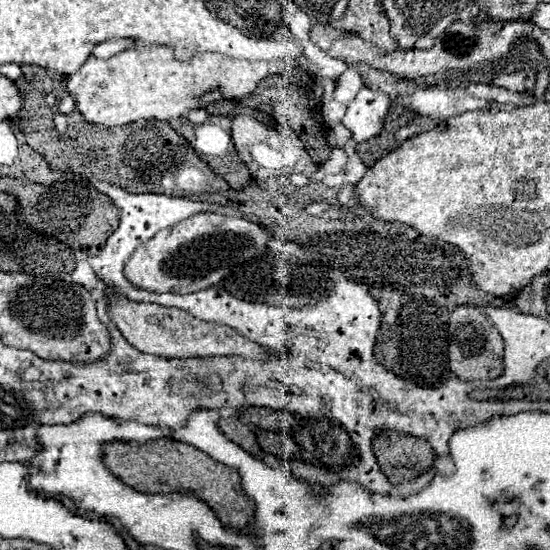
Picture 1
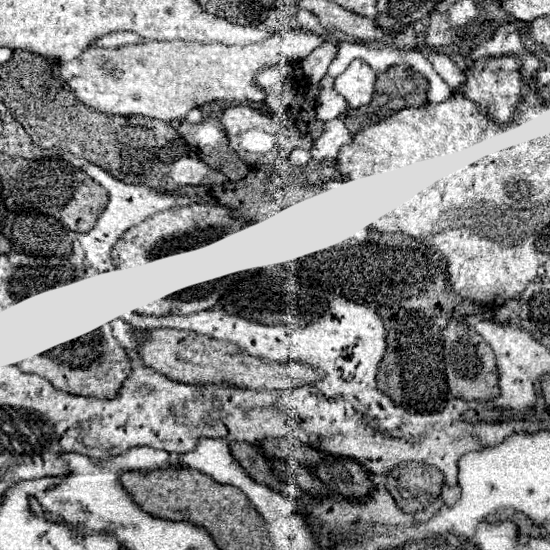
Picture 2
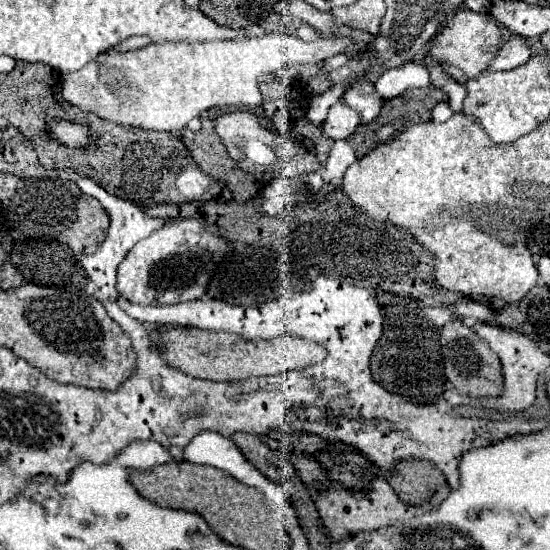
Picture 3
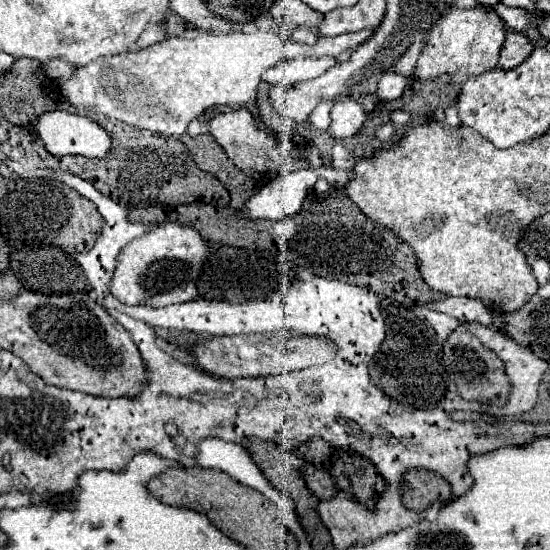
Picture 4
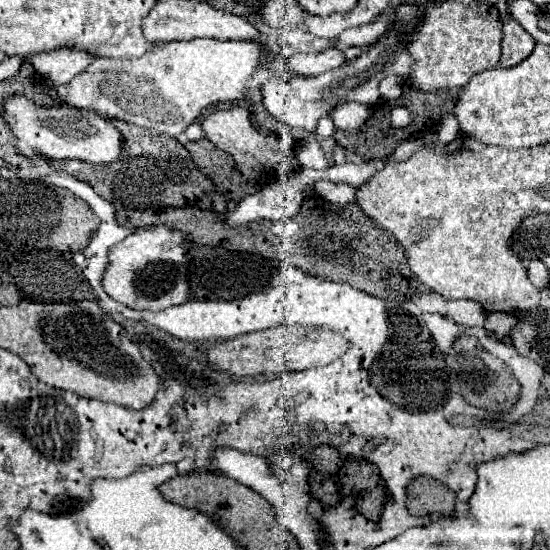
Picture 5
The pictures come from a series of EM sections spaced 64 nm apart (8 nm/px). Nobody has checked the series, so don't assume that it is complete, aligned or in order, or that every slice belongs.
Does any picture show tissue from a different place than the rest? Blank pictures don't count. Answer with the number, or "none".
none

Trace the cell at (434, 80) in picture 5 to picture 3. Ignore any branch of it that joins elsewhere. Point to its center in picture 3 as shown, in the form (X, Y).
(470, 41)

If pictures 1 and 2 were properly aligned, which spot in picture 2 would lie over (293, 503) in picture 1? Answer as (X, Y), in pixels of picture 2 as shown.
(299, 526)

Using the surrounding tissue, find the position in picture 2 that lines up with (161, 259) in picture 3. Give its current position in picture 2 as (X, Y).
(154, 242)

